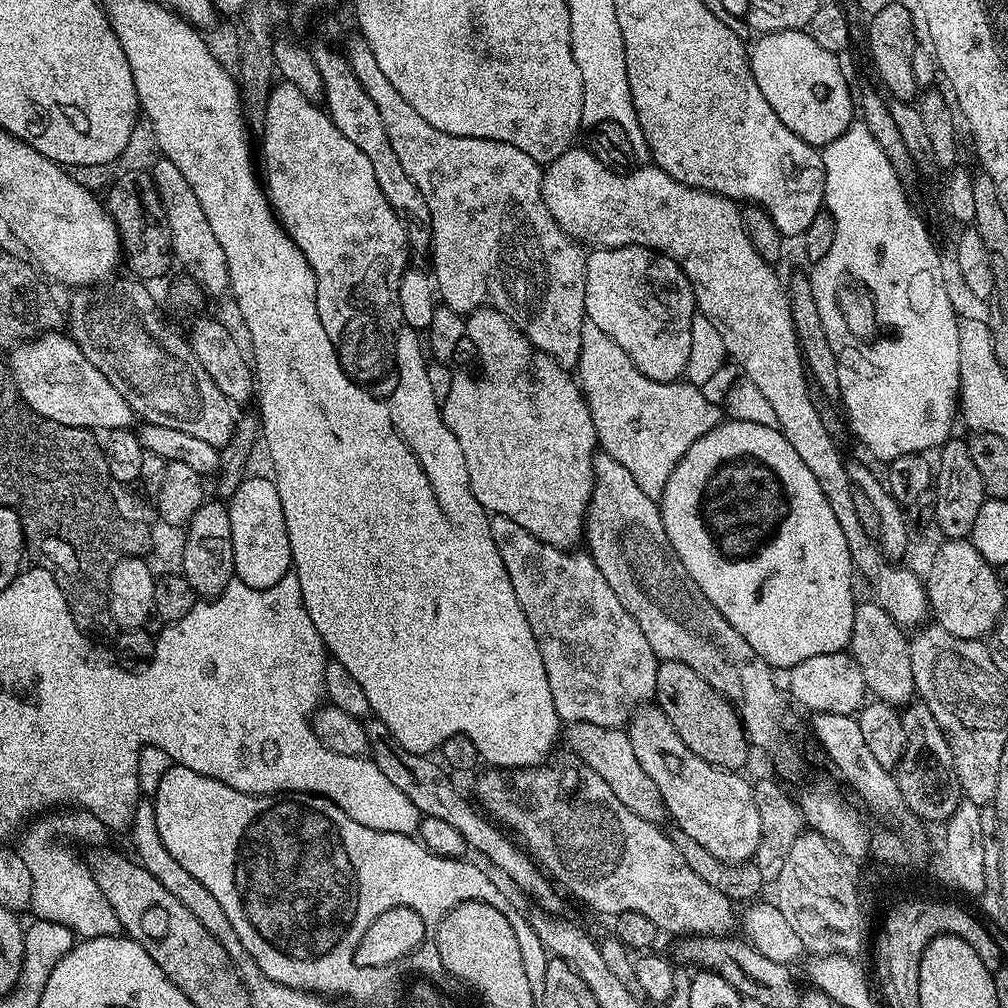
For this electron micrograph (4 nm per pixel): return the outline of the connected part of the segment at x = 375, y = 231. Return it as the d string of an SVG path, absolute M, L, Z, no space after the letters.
M280 82L268 93L268 109L266 110L262 139L264 139L262 176L266 181L268 198L272 202L280 225L284 227L284 231L298 246L298 250L302 250L306 262L316 272L316 305L326 334L336 348L337 354L340 355L340 365L345 372L357 384L372 386L368 384L382 379L384 372L389 371L388 373L391 373L393 371L396 359L396 334L402 327L400 307L398 306L398 282L402 282L402 274L410 266L410 260L408 260L410 249L406 230L400 219L394 214L390 202L386 202L386 194L382 194L382 186L378 186L378 178L374 178L374 169L370 167L370 161L366 159L366 154L362 154L362 150L358 150L358 146L354 146L354 142L350 142L350 138L346 138L346 134L342 134L342 130L338 130L338 126L334 126L334 122L329 118L327 111L317 101L306 98L306 94L302 94L302 90L298 90L290 83Z

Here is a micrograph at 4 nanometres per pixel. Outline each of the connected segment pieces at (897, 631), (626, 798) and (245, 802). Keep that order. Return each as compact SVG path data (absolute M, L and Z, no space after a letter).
M871 598L862 599L857 603L854 610L854 626L852 627L852 642L850 655L858 662L862 670L864 687L869 693L872 692L877 701L893 706L907 706L913 703L916 696L916 683L914 682L914 670L910 666L910 636L905 629L896 624L882 606L878 606Z
M578 722L568 724L566 728L566 740L568 736L568 748L580 759L579 763L585 768L594 770L610 790L620 801L634 810L638 818L646 818L651 824L659 825L660 819L665 819L666 809L664 799L654 786L650 774L642 770L642 765L638 763L638 757L634 754L634 746L630 746L630 738L624 728L607 728L606 726L594 726L590 722Z
M173 763L172 768L166 770L166 778L162 778L162 783L154 793L154 803L156 805L156 821L158 822L158 834L162 837L162 846L170 850L185 870L190 870L206 890L226 910L226 918L230 918L230 926L234 934L246 946L250 958L258 962L262 974L279 984L285 984L291 988L301 988L303 992L311 992L313 988L322 990L348 990L352 982L356 982L356 970L352 968L352 950L354 944L358 942L362 931L368 930L368 926L383 911L392 907L412 907L419 909L422 904L432 904L436 896L440 896L441 913L454 910L460 903L471 900L481 900L489 903L490 906L497 907L498 910L511 913L512 900L479 868L476 864L471 864L468 858L452 859L450 857L436 856L417 839L416 836L403 836L393 832L383 832L382 830L370 830L370 826L362 826L362 822L354 822L343 812L332 800L325 796L314 796L311 792L286 792L283 794L273 794L270 796L251 796L245 792L234 790L226 786L222 781L210 778L206 774L198 774L186 766Z

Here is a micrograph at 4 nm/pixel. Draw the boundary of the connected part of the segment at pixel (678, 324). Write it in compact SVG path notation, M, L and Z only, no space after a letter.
M637 244L621 248L592 248L584 261L586 298L584 315L598 330L610 334L646 378L658 382L676 382L687 373L690 362L690 326L698 314L696 296L686 274L670 257Z

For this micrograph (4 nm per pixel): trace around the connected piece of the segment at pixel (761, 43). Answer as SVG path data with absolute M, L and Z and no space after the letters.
M798 28L757 35L750 48L750 59L762 98L808 98L808 82L822 82L822 74L838 74L842 67L837 53L822 50L810 33Z

